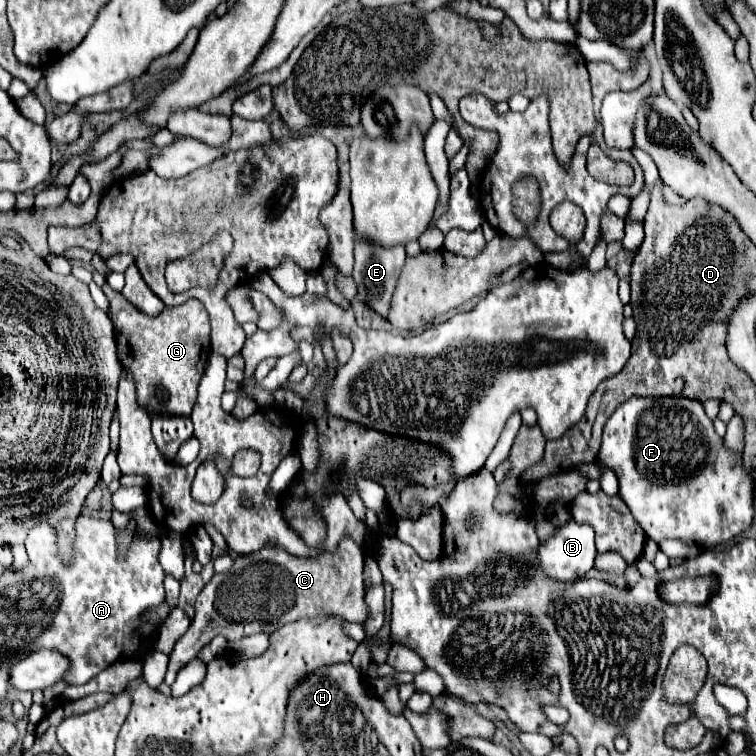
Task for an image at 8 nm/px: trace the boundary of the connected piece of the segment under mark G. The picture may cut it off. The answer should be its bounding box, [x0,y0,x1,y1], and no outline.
[103,283,211,417]

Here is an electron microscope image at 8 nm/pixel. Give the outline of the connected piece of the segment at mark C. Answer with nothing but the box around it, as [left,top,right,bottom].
[165,535,369,685]

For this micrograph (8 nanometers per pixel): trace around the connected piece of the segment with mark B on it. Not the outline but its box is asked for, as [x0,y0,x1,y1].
[537,519,595,581]

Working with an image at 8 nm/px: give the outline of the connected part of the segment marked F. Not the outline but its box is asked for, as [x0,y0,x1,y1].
[597,397,753,549]

